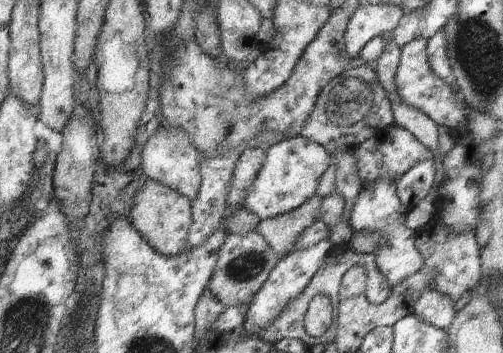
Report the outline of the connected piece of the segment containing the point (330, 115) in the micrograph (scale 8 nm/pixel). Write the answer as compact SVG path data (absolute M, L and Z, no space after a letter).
M368 62L346 70L321 91L317 109L306 122L301 135L322 144L330 155L355 151L381 129L397 123L388 97L388 92L378 79L378 72L373 71Z

